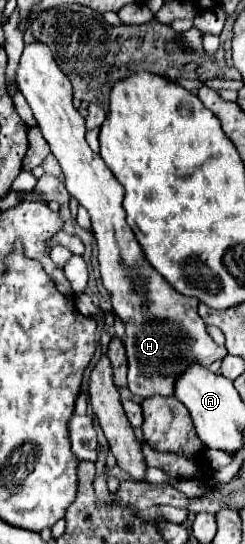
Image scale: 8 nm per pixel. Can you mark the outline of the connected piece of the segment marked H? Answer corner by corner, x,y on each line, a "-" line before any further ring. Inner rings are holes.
34,40
24,46
18,70
16,70
16,86
24,94
26,102
30,104
38,126
50,144
52,154
58,158
62,172
66,176
66,190
74,196
92,218
92,232
98,242
98,260
100,260
100,274
104,288
112,296
112,310
124,320
126,324
126,352
128,352
128,388
132,394
146,398
146,396
170,396
172,384
190,362
200,360
204,366
210,366
214,360
224,358
228,352
226,348
214,344
208,336
202,318
198,316
198,300
188,298
176,292
156,270
148,266
144,260
142,248
136,242
130,226
126,224
126,212
122,208
124,188
122,184
110,174
104,160
94,154
84,138
84,118
72,106
72,84
58,68
50,48
-
126,264
130,270
140,270
148,280
148,296
142,298
134,292
128,272
122,268

